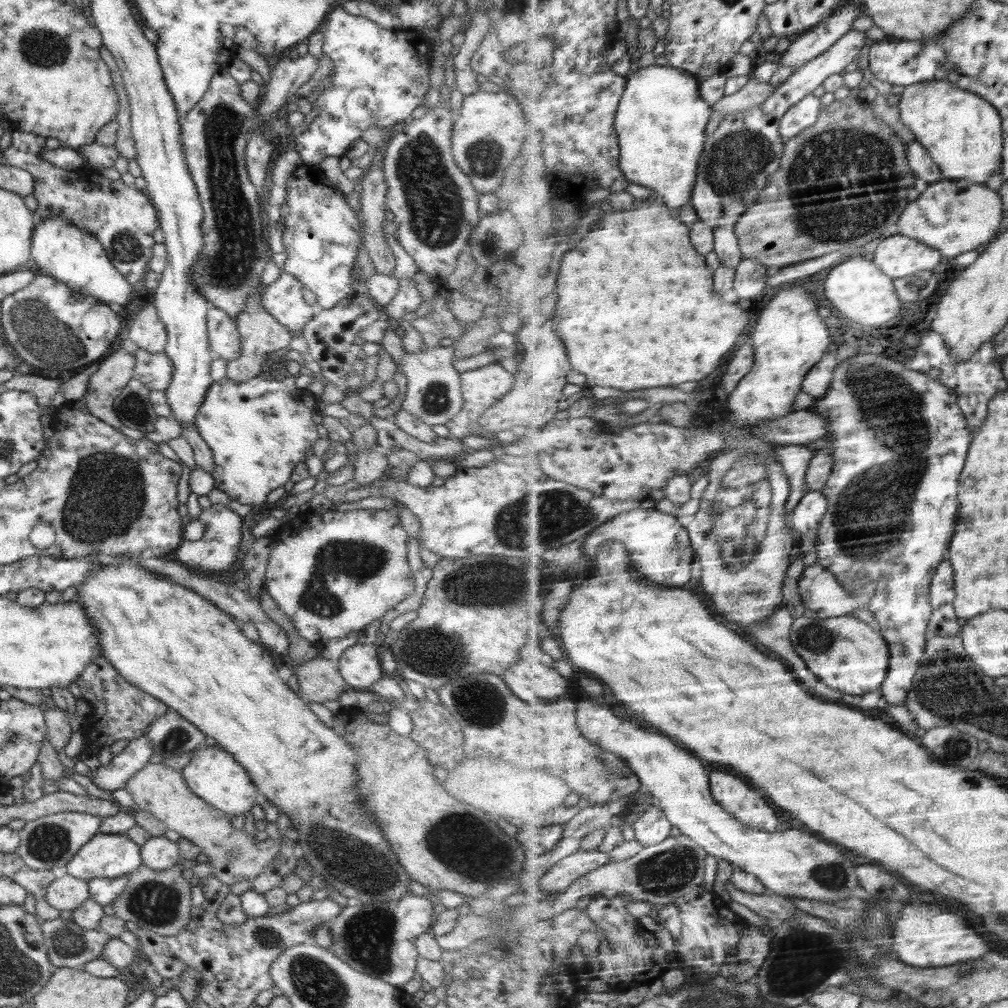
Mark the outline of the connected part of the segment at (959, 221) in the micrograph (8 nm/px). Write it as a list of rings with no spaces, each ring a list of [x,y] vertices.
[[[944,179],[937,183],[931,183],[916,202],[912,202],[910,207],[902,215],[898,222],[898,233],[921,240],[943,252],[944,256],[953,260],[956,256],[970,252],[970,250],[979,250],[981,246],[989,244],[991,240],[1001,230],[1005,222],[1004,200],[1003,196],[996,190],[992,190],[986,184],[972,182],[968,179]]]

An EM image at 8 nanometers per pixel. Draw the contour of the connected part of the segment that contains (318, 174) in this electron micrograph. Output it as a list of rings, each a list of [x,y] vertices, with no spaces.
[[[303,164],[290,175],[286,189],[286,201],[281,206],[280,221],[284,222],[283,246],[288,252],[284,271],[295,276],[304,287],[316,294],[317,308],[334,308],[340,300],[355,290],[358,265],[356,256],[360,240],[360,221],[346,201],[346,195],[330,184],[318,165]]]

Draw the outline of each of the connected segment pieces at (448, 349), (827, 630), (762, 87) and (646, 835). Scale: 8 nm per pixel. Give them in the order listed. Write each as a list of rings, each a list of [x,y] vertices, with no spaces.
[[[393,327],[386,330],[382,343],[382,348],[392,357],[397,370],[404,374],[407,380],[406,400],[402,403],[402,410],[406,410],[414,418],[424,421],[424,424],[430,427],[436,424],[446,425],[446,421],[452,420],[462,410],[464,400],[460,373],[452,365],[455,359],[453,344],[438,345],[433,348],[424,347],[417,353],[410,353],[403,347],[402,339],[393,331]]]
[[[852,615],[828,618],[822,620],[820,616],[808,618],[808,616],[798,617],[793,624],[791,634],[796,650],[806,660],[808,666],[830,686],[840,688],[845,694],[860,694],[864,696],[868,692],[878,691],[883,688],[883,684],[891,671],[893,654],[883,632],[876,630],[874,626],[867,624],[864,620]]]
[[[752,77],[751,81],[742,90],[739,90],[736,94],[727,94],[720,102],[713,105],[713,108],[726,118],[762,106],[777,89],[777,86],[772,83],[760,82]]]
[[[662,803],[650,807],[638,822],[634,829],[636,838],[640,839],[646,846],[660,844],[672,837],[674,823],[669,819]]]

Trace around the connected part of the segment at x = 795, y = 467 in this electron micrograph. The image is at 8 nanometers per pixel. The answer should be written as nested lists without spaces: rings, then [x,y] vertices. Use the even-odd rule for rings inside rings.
[[[782,445],[775,450],[778,464],[784,467],[786,475],[792,481],[793,493],[787,504],[790,516],[793,510],[798,508],[802,499],[811,492],[806,478],[817,453],[816,450],[810,450],[805,445]]]

